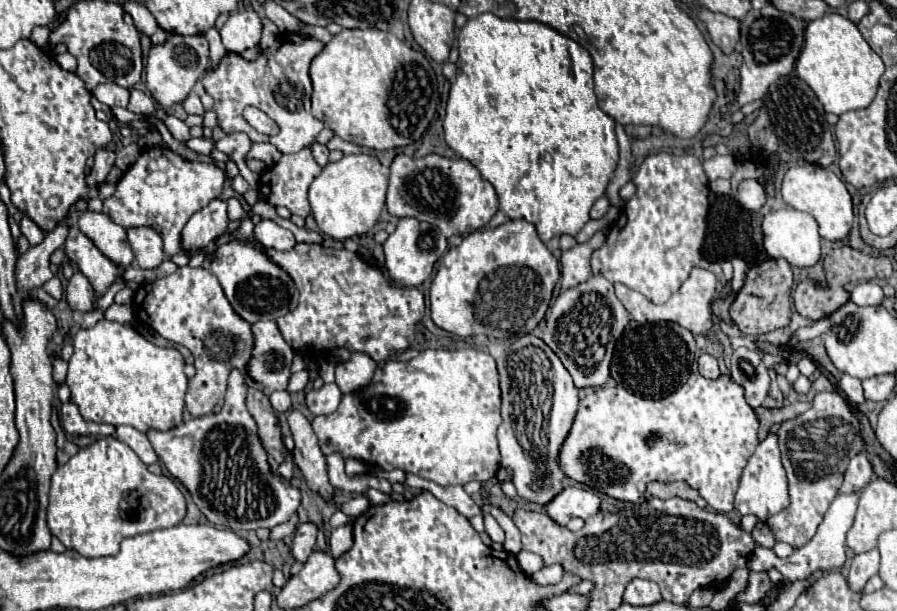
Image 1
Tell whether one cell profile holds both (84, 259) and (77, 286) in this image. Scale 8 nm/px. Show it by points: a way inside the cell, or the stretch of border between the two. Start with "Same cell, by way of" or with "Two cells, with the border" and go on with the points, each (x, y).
Two cells, with the border (75, 269), (84, 273), (88, 281), (90, 281), (90, 285), (92, 285), (94, 290), (95, 300)

